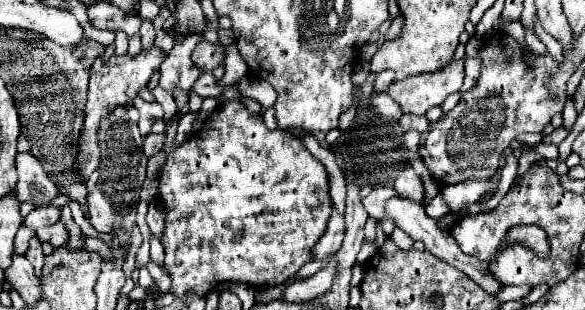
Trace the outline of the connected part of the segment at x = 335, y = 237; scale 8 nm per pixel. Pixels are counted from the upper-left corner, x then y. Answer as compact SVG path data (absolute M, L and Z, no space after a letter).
M333 211L327 231L325 231L325 237L321 237L321 241L313 247L313 257L325 259L325 257L337 253L341 249L343 237L345 237L345 219L343 219L343 215Z

